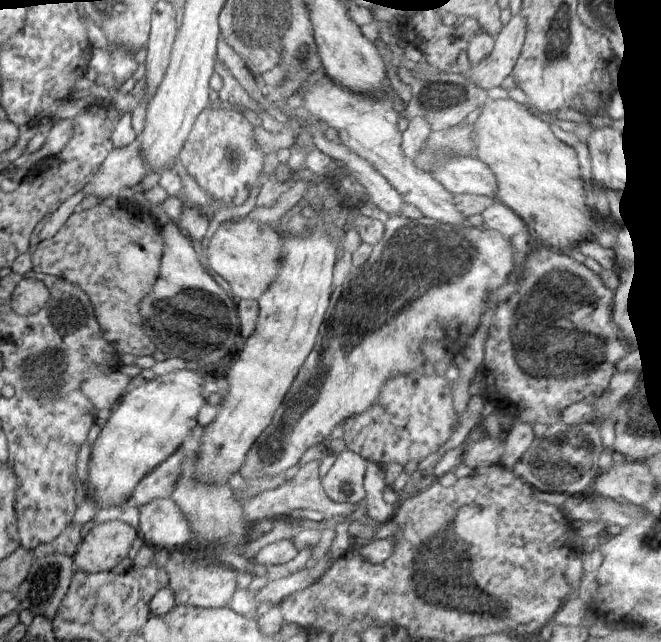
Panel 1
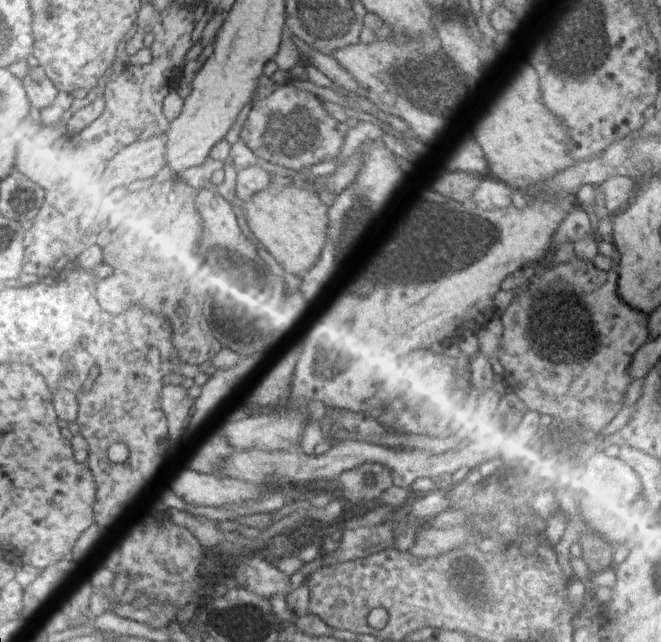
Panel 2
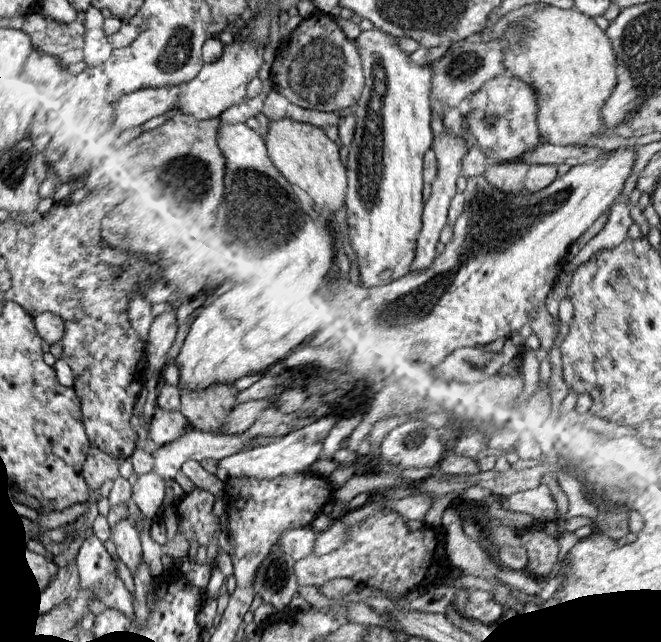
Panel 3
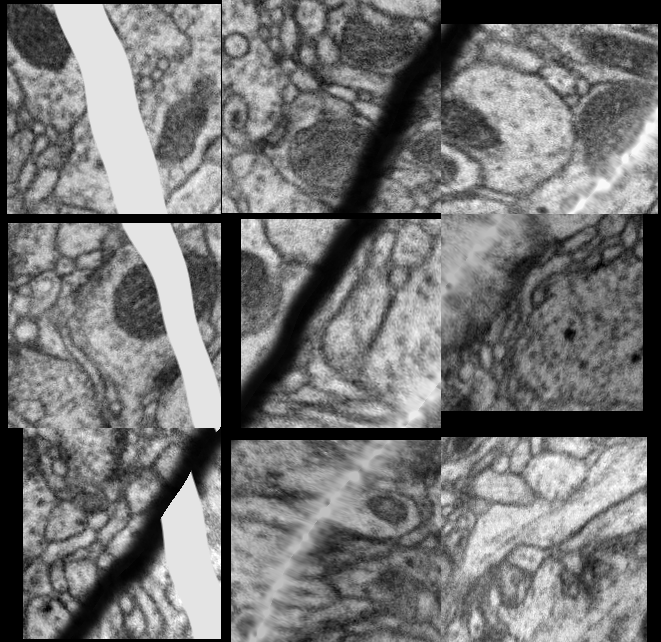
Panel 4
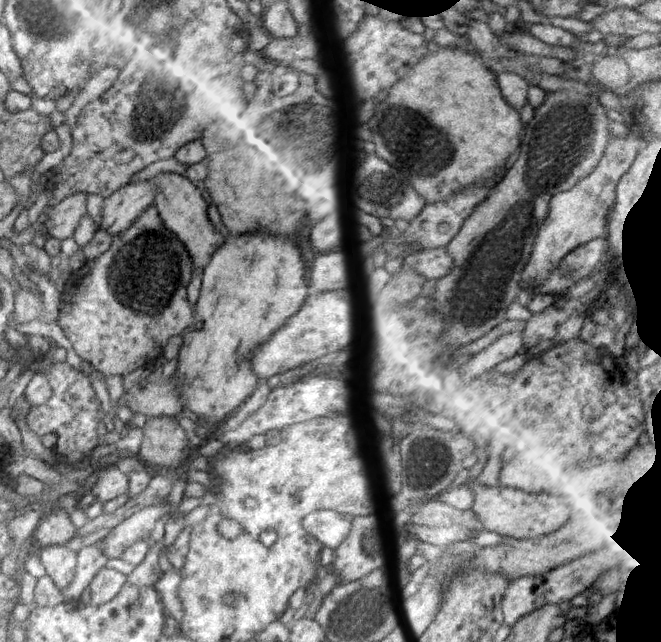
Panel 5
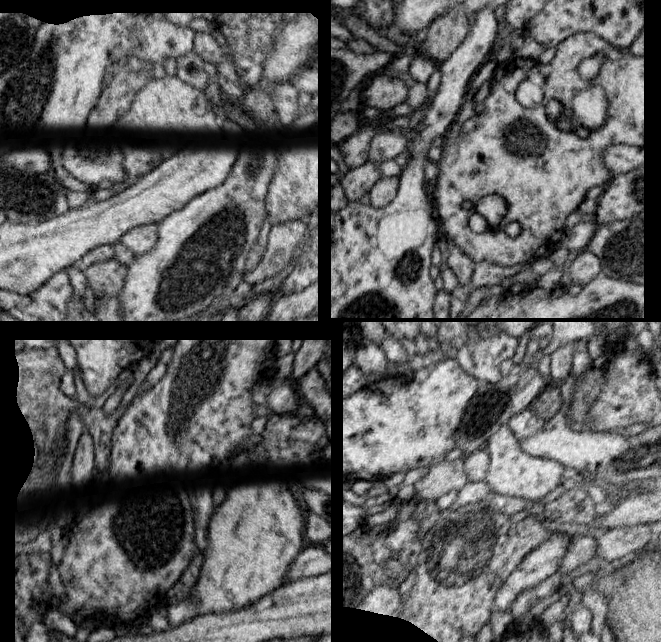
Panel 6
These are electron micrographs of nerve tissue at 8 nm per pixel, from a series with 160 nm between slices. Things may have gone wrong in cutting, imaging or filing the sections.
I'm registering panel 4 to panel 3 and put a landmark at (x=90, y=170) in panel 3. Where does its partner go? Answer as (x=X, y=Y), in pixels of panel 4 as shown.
(x=41, y=282)

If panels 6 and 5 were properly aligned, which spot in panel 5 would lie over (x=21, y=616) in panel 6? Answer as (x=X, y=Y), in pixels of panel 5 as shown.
(x=33, y=375)

